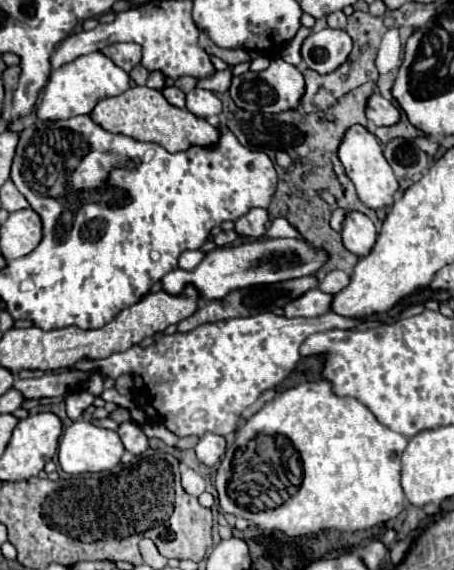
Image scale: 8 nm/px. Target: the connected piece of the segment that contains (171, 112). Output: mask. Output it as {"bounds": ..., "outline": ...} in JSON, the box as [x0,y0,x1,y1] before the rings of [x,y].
{"bounds":[89,86,219,152],"outline":[[[131,86],[119,96],[103,98],[95,104],[95,110],[91,110],[89,116],[107,132],[123,134],[141,142],[157,142],[169,152],[181,152],[193,144],[211,146],[219,138],[219,130],[213,128],[205,118],[191,114],[187,108],[171,106],[159,90],[149,86]]]}

